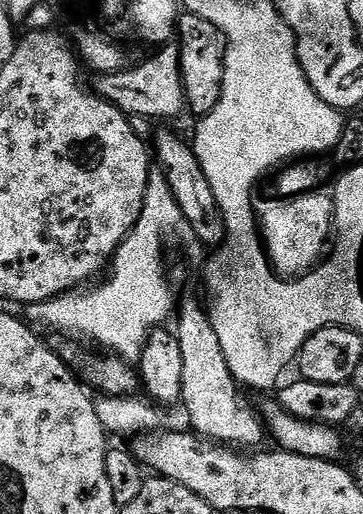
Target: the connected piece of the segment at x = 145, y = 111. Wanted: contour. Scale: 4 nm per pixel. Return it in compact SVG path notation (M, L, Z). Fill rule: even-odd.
M176 44L162 45L154 57L146 59L142 65L126 68L116 73L103 73L96 78L95 92L104 101L109 101L130 118L137 117L177 117L187 109L183 79L181 78L181 50Z

